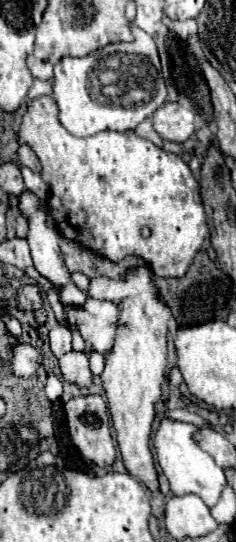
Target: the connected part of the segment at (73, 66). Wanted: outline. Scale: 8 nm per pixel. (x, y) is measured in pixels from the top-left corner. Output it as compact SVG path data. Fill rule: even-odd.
M130 23L134 41L110 43L86 57L64 57L54 65L54 99L60 109L60 123L78 137L96 135L100 131L130 131L150 117L166 101L166 85L160 77L160 57L156 41L146 31ZM96 67L112 67L112 83L104 83L108 71Z

